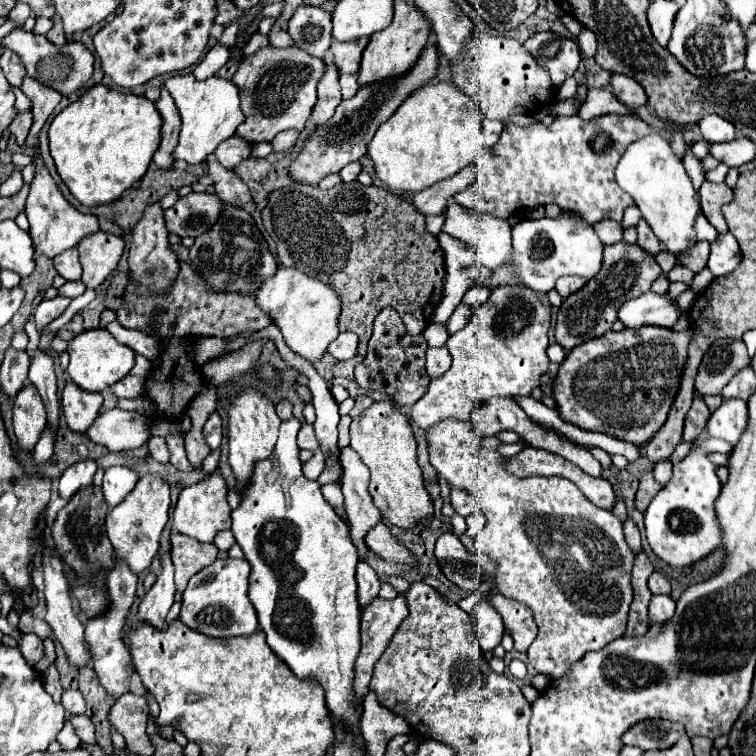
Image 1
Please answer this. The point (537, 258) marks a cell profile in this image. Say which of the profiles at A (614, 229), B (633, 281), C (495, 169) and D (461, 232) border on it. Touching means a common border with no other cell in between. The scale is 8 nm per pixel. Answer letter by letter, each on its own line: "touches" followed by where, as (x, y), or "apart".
A: touches (597, 235)
B: touches (600, 265)
C: touches (586, 221)
D: touches (511, 236)

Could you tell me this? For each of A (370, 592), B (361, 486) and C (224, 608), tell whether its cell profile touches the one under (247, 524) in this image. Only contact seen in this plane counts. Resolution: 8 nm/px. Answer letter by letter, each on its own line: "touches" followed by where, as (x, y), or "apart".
A: touches (356, 584)
B: touches (353, 542)
C: touches (248, 591)

